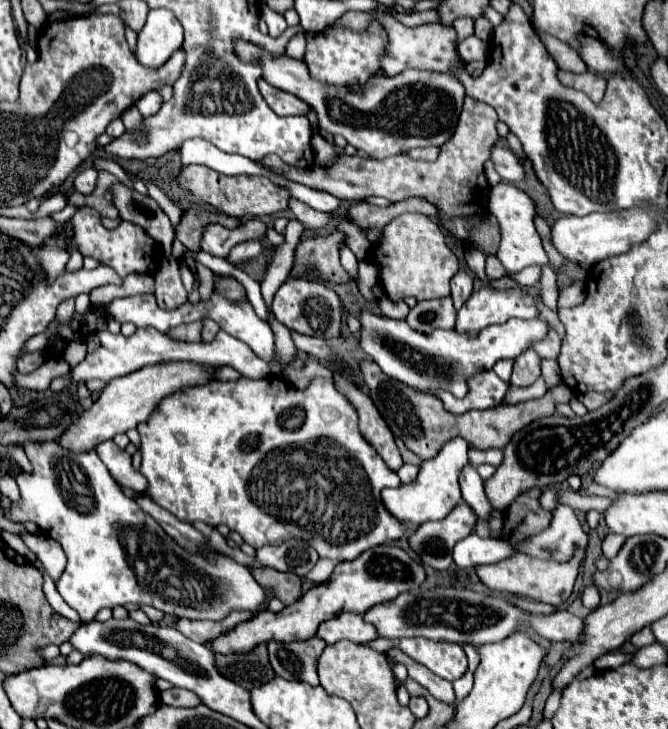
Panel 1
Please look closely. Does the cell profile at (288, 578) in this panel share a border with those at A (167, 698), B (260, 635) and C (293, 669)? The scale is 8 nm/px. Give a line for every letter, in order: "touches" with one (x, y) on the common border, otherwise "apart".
A: apart
B: touches (294, 602)
C: apart

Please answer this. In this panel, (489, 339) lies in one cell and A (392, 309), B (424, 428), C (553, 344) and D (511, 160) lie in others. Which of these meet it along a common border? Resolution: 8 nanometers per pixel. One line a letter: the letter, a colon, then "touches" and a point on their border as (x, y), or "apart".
A: touches (392, 318)
B: touches (398, 379)
C: touches (543, 339)
D: apart

